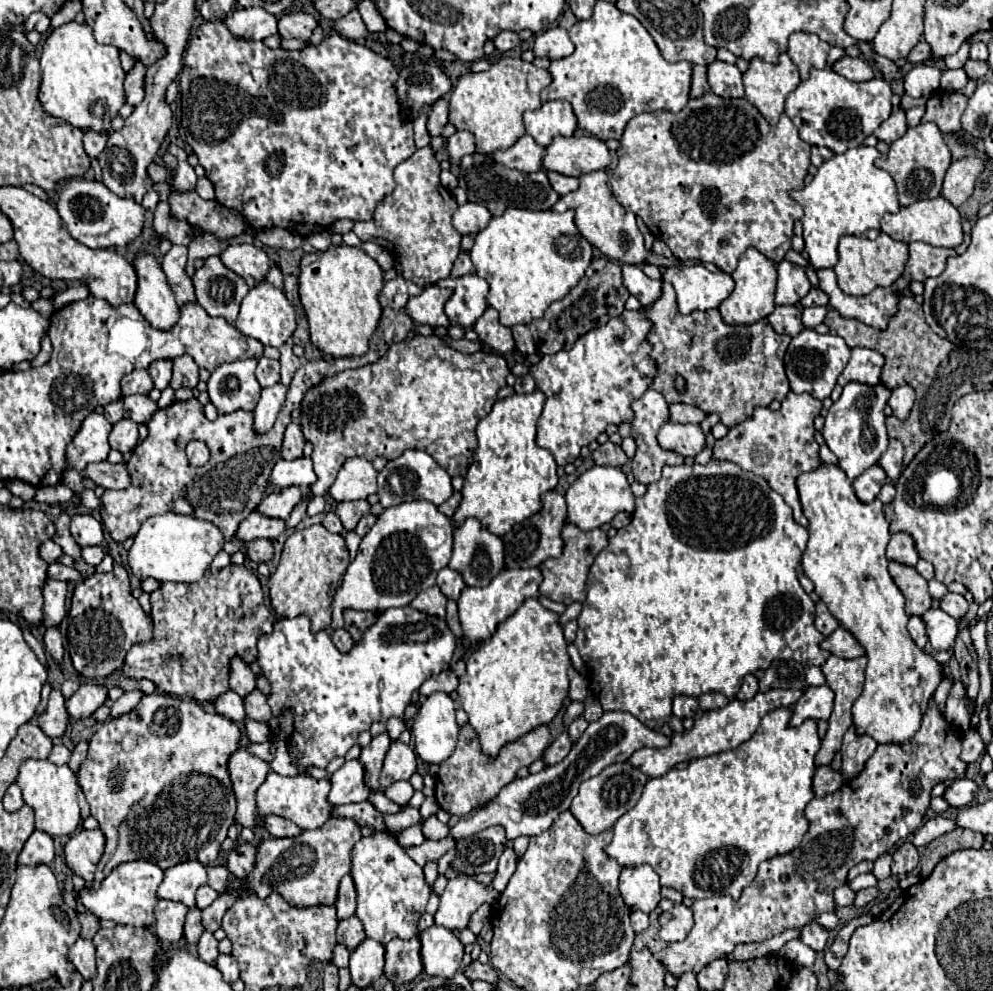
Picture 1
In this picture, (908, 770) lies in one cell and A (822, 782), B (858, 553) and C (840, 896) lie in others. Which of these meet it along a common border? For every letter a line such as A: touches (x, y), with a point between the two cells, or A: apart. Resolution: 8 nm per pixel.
A: touches (832, 792)
B: touches (916, 730)
C: touches (833, 891)

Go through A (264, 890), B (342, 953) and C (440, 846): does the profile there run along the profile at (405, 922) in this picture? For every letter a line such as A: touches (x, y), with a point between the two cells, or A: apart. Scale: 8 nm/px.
A: touches (350, 855)
B: apart
C: touches (412, 858)

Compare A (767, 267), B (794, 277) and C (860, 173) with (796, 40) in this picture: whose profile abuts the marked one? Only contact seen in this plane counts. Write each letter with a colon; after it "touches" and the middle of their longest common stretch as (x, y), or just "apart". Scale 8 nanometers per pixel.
A: apart
B: apart
C: apart

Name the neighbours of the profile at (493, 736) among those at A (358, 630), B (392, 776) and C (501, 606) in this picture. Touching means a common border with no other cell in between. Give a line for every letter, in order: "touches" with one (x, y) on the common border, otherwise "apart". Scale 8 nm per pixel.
A: apart
B: apart
C: touches (503, 619)

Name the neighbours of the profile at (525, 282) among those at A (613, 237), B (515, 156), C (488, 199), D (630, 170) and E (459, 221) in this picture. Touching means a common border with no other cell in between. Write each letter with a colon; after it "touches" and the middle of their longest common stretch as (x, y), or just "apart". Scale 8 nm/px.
A: touches (575, 223)
B: apart
C: touches (521, 208)
D: apart
E: touches (484, 227)

